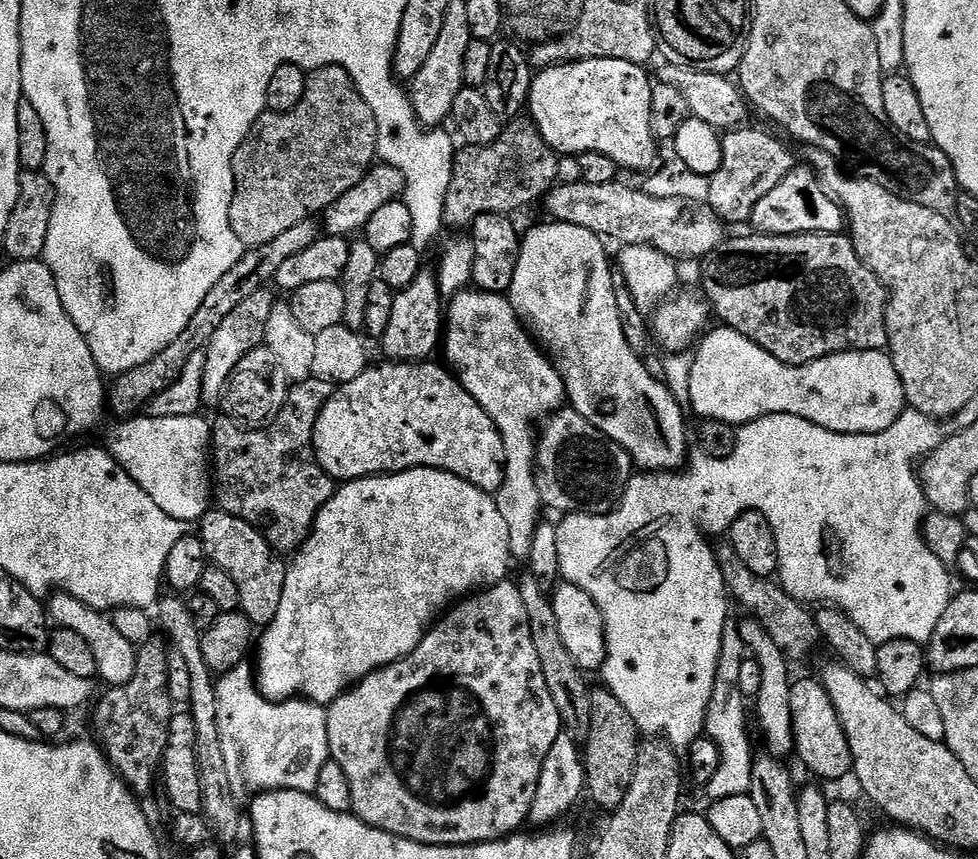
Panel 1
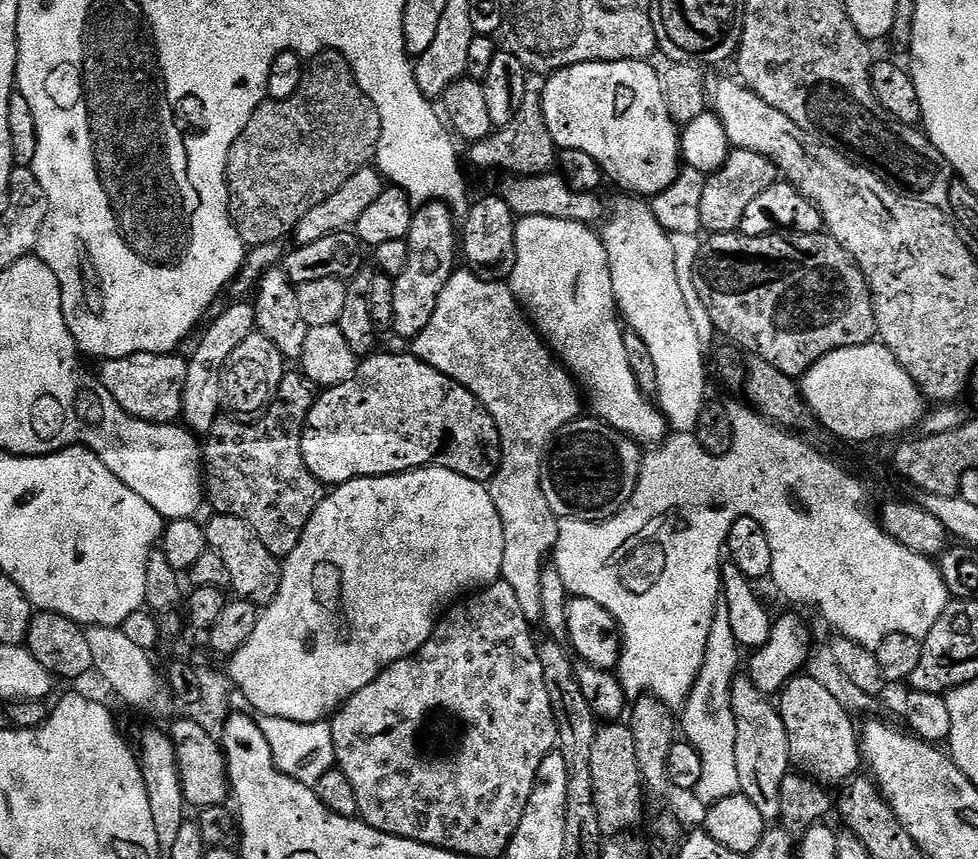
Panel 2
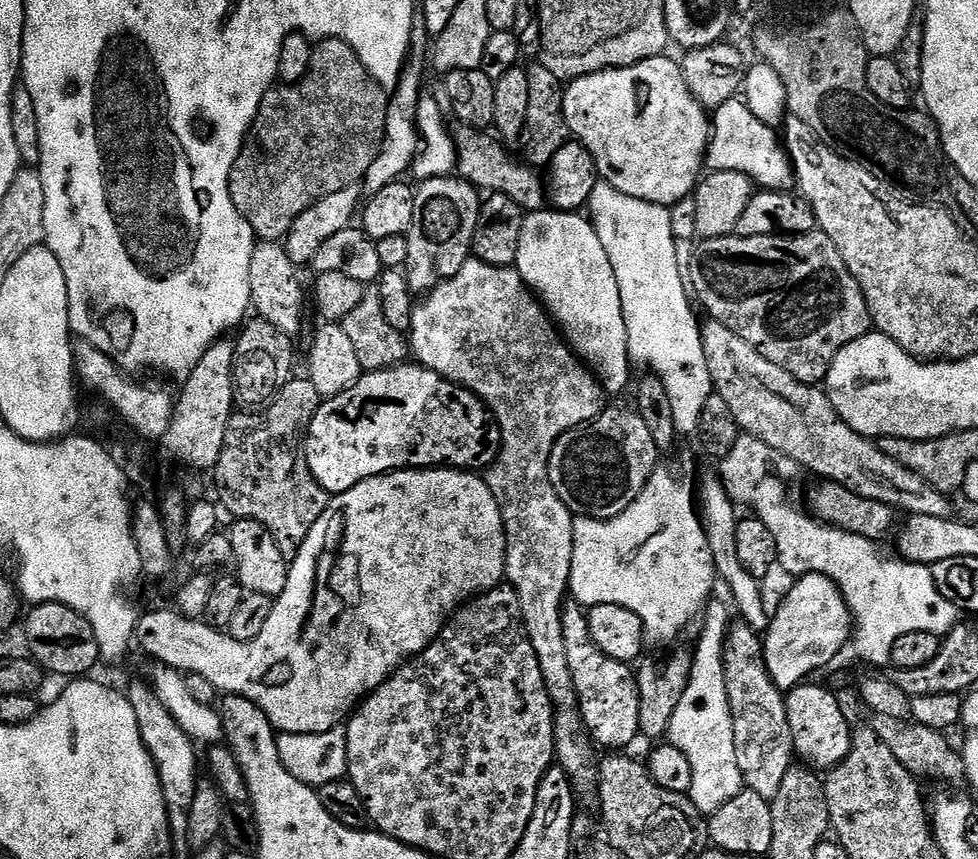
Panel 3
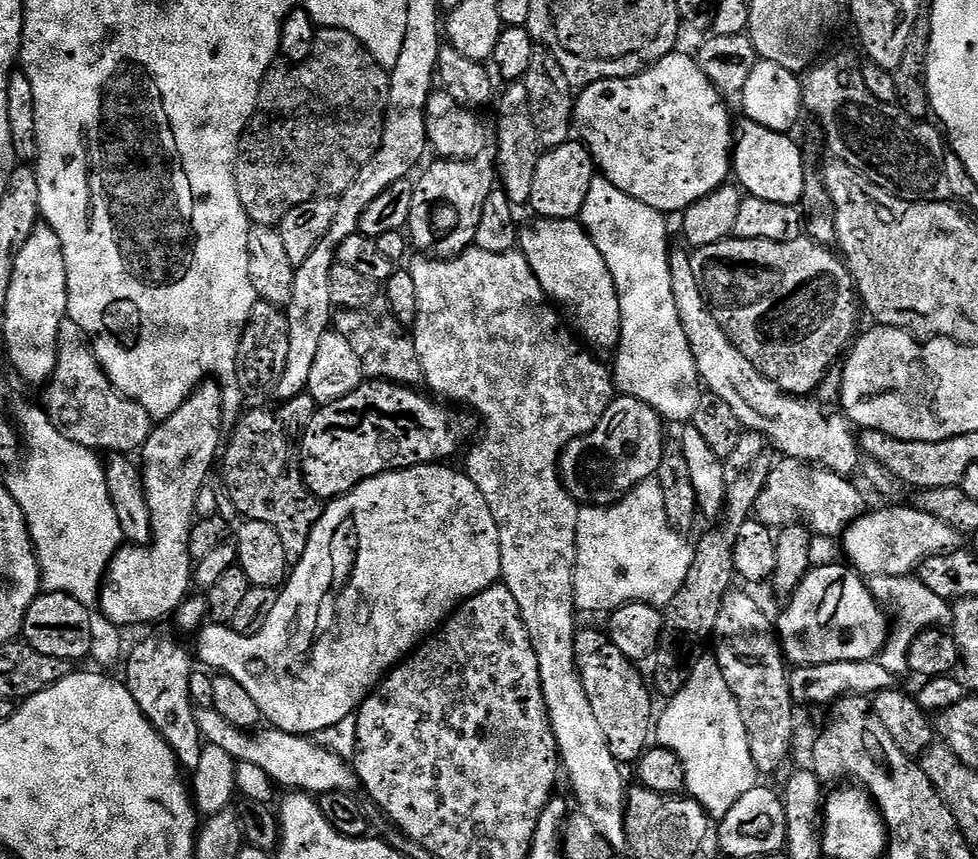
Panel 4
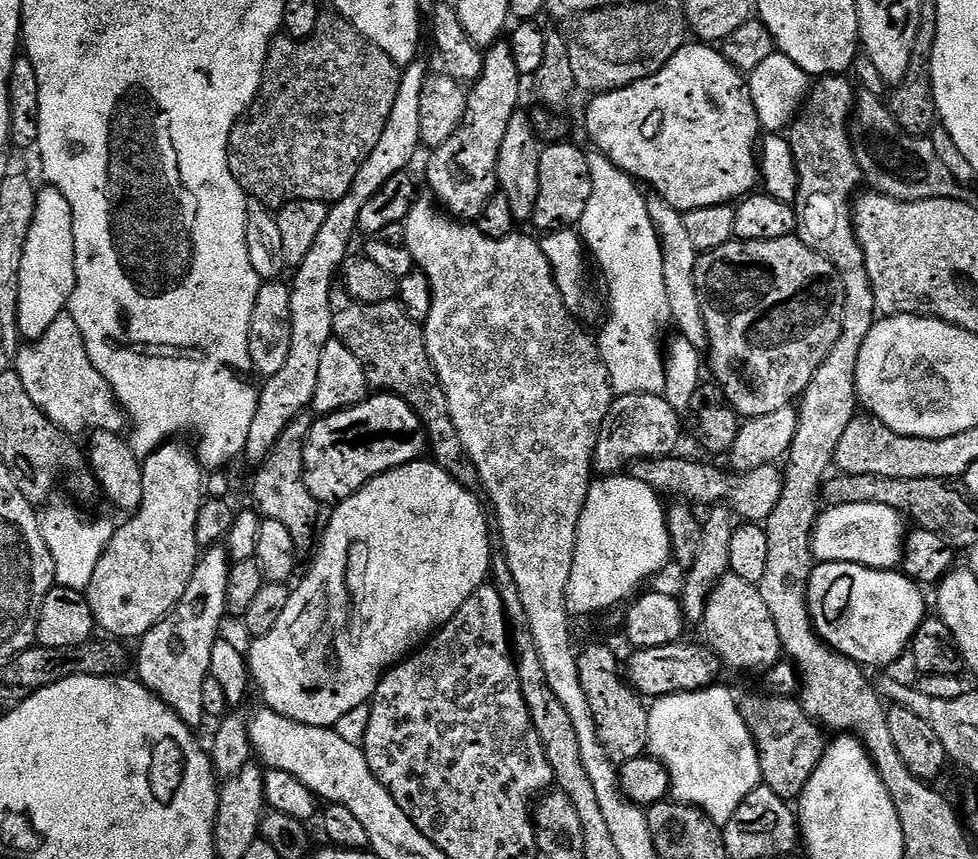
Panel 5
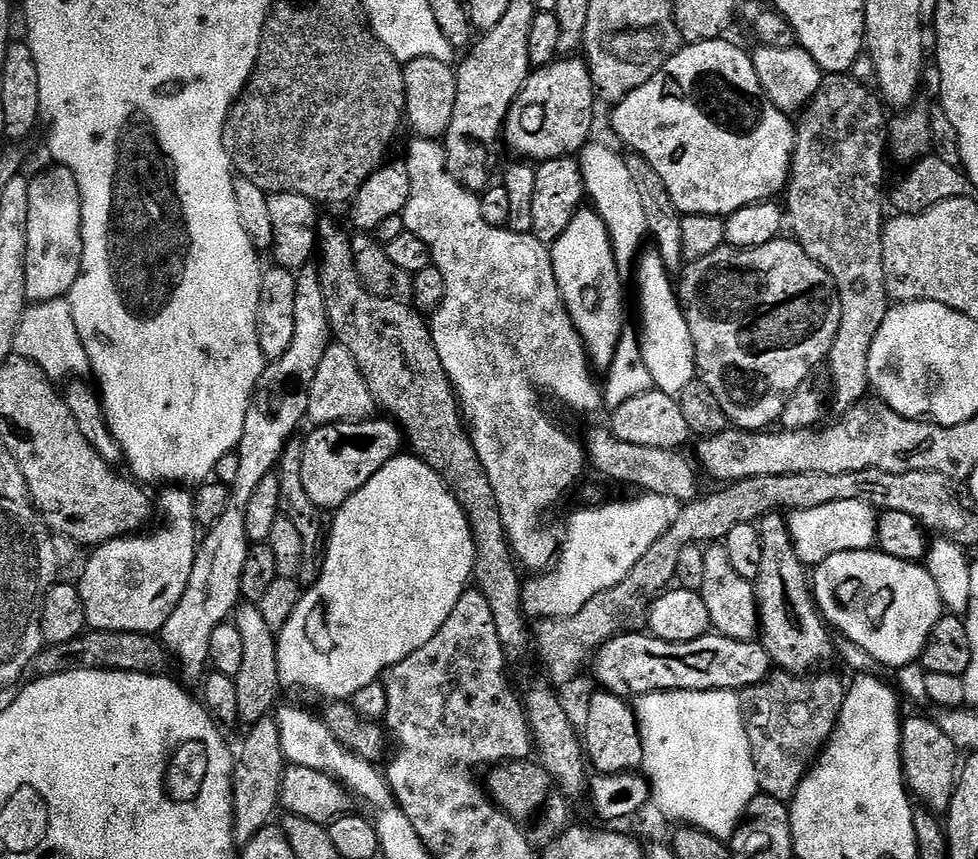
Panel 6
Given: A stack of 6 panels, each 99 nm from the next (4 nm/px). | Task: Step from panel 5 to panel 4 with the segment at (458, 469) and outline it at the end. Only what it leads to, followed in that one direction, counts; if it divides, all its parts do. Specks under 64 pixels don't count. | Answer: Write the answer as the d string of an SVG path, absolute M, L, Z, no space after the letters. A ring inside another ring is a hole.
M367 308L340 310L334 316L334 330L350 342L358 362L362 362L365 377L390 380L394 384L420 386L424 384L422 362L418 358L416 341L409 329L401 324L390 311L374 312Z

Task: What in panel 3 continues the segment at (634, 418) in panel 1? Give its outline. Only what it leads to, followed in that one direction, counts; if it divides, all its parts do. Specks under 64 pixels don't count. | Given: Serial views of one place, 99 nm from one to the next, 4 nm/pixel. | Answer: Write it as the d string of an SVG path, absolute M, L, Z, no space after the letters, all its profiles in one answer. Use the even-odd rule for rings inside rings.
M555 210L527 213L522 222L522 238L518 238L518 258L514 267L558 325L568 347L600 381L605 393L609 397L618 395L628 384L630 365L626 318L622 314L622 294L618 290L618 278L614 278L614 266L610 266L610 258L606 258L606 250L602 242L598 242L591 219L584 214Z

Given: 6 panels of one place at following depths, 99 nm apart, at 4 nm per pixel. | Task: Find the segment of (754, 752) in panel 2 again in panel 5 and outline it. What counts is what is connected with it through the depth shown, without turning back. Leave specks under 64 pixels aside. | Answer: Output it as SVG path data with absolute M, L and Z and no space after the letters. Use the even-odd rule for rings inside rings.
M729 574L718 581L706 602L702 627L703 643L716 653L721 665L728 667L729 664L740 672L763 673L781 663L780 639L774 618L770 618L770 610L766 610L766 602L762 602L759 587L746 582L746 578Z

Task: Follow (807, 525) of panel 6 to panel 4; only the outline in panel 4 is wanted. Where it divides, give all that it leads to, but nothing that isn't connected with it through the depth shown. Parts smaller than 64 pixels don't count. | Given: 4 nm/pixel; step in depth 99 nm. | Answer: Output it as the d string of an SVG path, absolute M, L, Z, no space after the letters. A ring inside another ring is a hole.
M908 504L866 512L847 527L840 542L856 572L875 578L911 575L927 557L953 551L959 545L958 540L959 533L948 524Z

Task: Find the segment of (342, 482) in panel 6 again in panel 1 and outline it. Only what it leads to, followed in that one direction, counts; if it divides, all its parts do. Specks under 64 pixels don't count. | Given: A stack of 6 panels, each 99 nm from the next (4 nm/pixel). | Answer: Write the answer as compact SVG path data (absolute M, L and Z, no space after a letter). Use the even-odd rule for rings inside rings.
M383 362L377 368L365 367L354 382L339 385L333 391L332 397L322 406L322 410L316 415L316 425L312 430L312 451L316 457L324 475L331 476L333 481L347 482L350 480L362 480L365 476L382 476L393 472L409 472L412 468L437 468L440 472L449 472L466 482L470 482L475 488L489 494L499 492L500 485L504 482L504 447L500 431L494 426L494 422L478 406L478 402L469 392L464 391L459 383L447 371L439 372L436 368L427 368L429 365L424 362Z

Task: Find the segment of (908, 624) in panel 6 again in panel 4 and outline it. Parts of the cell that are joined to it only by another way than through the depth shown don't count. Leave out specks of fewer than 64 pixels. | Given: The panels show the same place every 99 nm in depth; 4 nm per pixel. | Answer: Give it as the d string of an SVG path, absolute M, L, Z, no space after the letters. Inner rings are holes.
M815 565L809 569L787 604L779 618L776 618L774 627L784 657L791 665L800 667L822 665L826 662L873 660L883 651L888 641L890 620L884 614L885 609L878 603L867 581L851 567Z

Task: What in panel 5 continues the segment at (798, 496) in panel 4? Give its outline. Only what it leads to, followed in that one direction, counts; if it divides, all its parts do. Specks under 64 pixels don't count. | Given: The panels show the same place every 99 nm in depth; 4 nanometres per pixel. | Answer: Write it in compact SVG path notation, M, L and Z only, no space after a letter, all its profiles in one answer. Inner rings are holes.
M679 456L660 457L656 460L638 460L628 470L628 474L654 489L659 495L672 494L687 503L706 507L726 503L733 513L747 523L766 522L781 498L784 485L783 473L777 465L767 464L744 473L722 471L712 464L692 462Z

